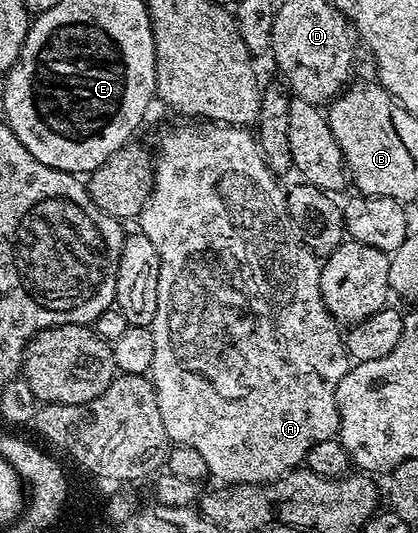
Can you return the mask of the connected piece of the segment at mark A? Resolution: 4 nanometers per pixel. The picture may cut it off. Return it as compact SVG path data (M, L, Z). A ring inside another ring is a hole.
M182 122L186 124L178 124L175 128L170 128L158 140L158 152L153 157L154 162L154 189L150 191L148 202L142 208L142 215L137 217L137 227L148 238L148 242L152 242L152 246L156 246L156 254L160 262L160 278L156 286L156 318L150 323L149 330L152 334L152 342L156 342L156 350L152 354L152 366L149 370L149 377L154 384L156 390L156 402L160 406L160 418L164 418L164 430L166 437L169 438L175 445L183 444L184 446L192 446L192 450L198 451L204 462L208 462L208 470L213 479L218 479L226 486L235 484L271 484L272 481L278 480L282 476L287 476L289 472L293 472L296 468L303 467L304 461L308 453L314 446L325 440L333 440L338 435L338 403L336 402L336 388L340 386L340 380L344 378L344 374L352 367L352 361L346 354L346 341L343 333L340 331L340 325L334 316L324 306L324 298L320 294L320 274L322 273L322 264L319 257L315 256L313 250L308 247L300 238L300 234L296 230L296 226L292 222L292 218L288 214L288 206L286 205L286 192L284 188L278 185L279 177L270 171L270 167L266 165L266 160L262 156L262 151L258 148L258 141L253 131L247 130L242 126L232 124L220 124L217 122Z

